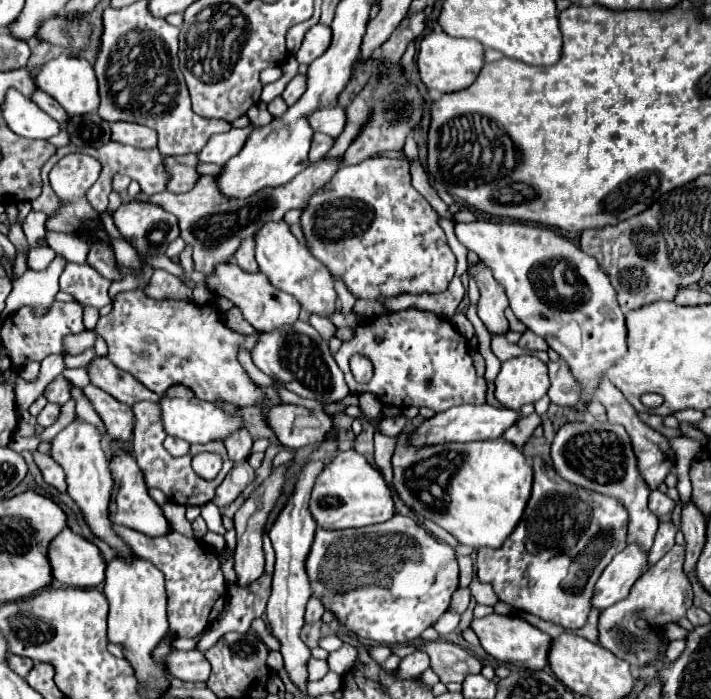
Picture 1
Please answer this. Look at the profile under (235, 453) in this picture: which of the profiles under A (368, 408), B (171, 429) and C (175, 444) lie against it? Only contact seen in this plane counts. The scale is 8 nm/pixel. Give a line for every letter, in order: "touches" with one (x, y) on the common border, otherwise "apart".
A: apart
B: touches (232, 431)
C: apart

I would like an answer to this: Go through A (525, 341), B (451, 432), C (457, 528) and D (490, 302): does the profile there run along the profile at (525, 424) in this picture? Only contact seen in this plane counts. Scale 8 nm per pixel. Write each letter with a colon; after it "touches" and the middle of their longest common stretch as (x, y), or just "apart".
A: apart
B: touches (509, 426)
C: touches (511, 443)
D: apart

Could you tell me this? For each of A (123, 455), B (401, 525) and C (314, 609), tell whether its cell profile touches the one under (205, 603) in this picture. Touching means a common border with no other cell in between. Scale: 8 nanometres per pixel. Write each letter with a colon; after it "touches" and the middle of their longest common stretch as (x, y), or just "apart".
A: touches (139, 530)
B: apart
C: apart

